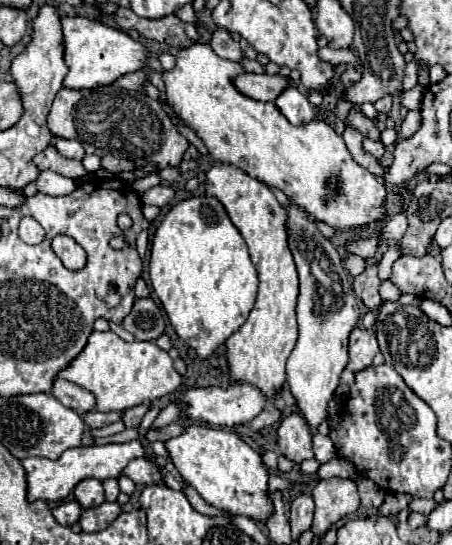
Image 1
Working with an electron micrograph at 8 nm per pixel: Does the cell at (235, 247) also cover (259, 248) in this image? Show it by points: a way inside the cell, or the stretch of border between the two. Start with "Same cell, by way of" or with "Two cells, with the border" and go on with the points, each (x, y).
Two cells, with the border (225, 209), (228, 218), (236, 226), (242, 238), (244, 238), (244, 242), (247, 244), (252, 264), (256, 267), (259, 278), (258, 288)

